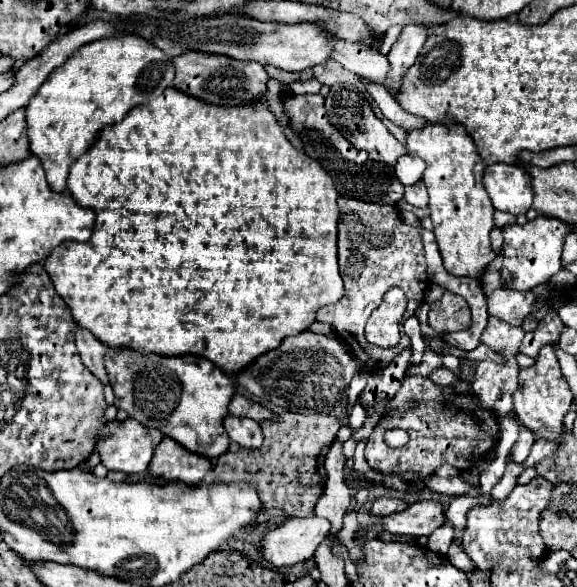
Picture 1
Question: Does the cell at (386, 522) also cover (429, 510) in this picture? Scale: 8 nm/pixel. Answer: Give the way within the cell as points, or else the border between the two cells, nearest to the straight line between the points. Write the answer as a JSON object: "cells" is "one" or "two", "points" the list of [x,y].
{"cells":"one","points":[[396,527],[412,521]]}

